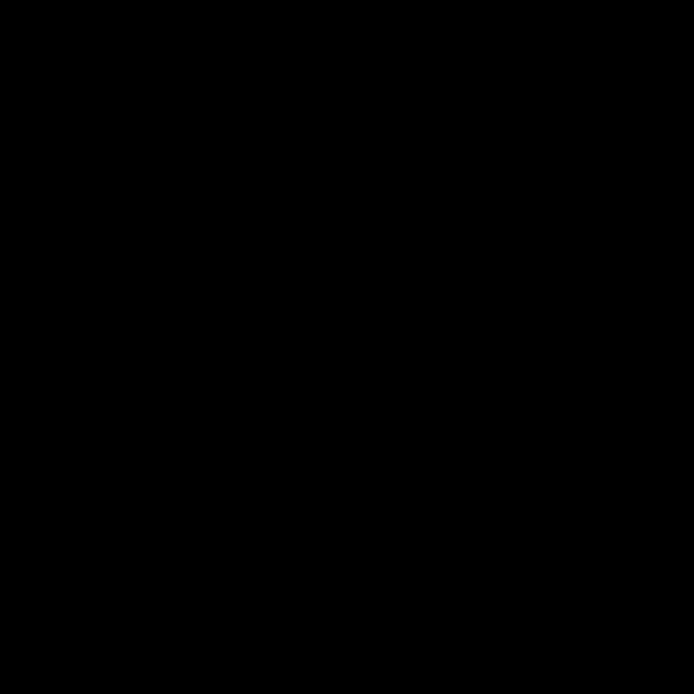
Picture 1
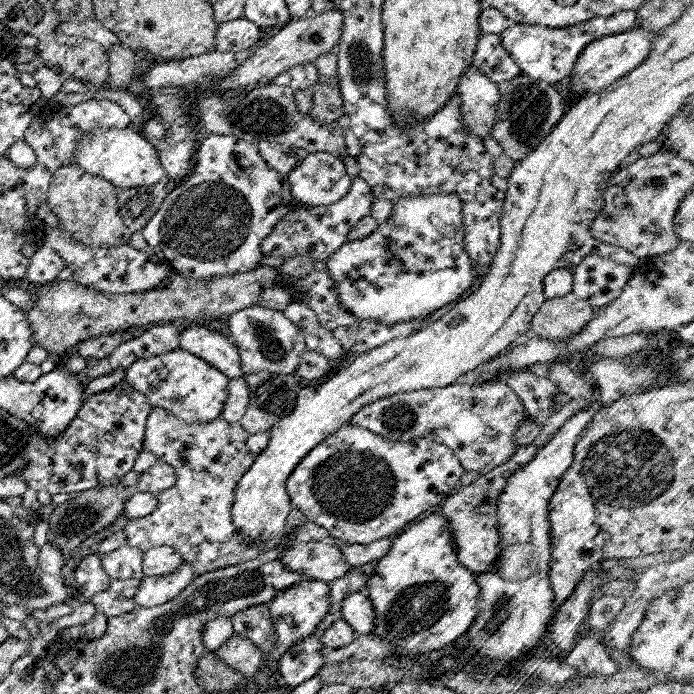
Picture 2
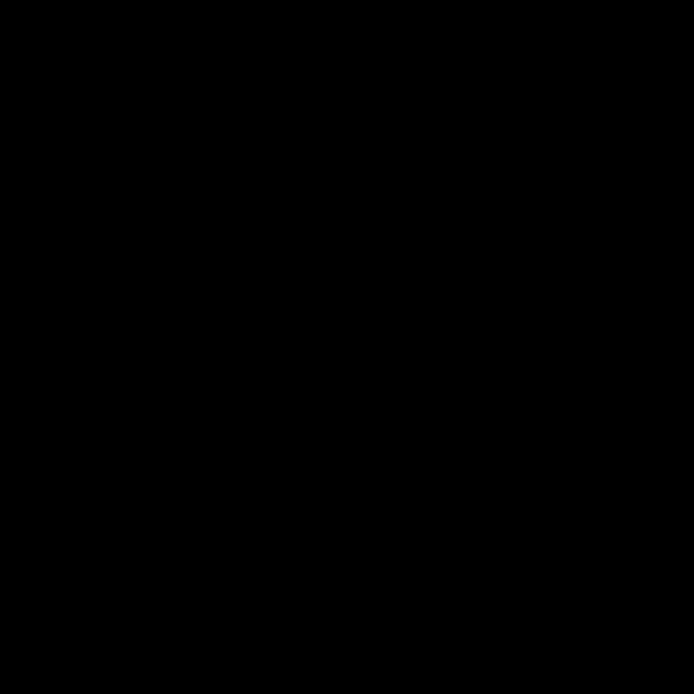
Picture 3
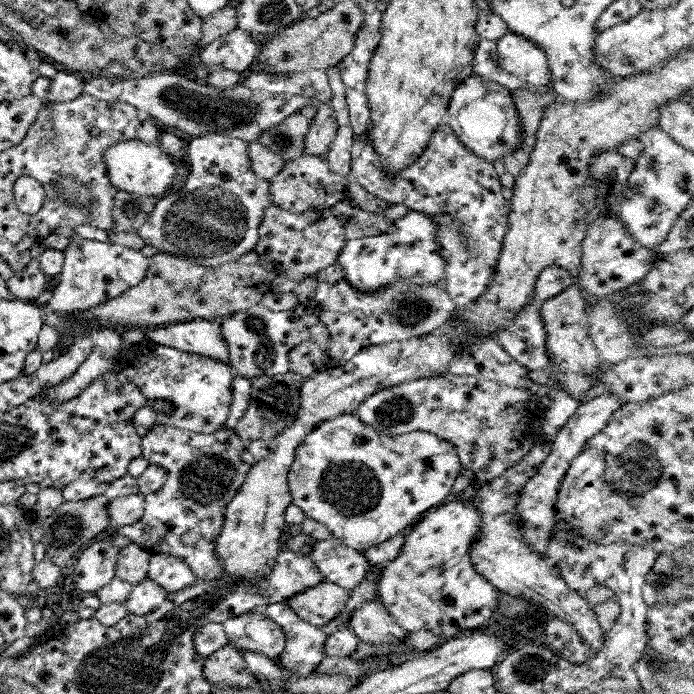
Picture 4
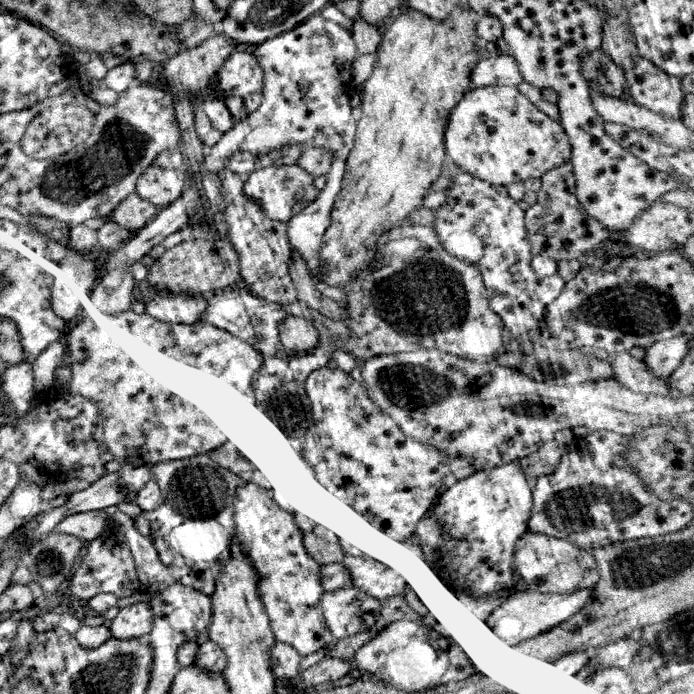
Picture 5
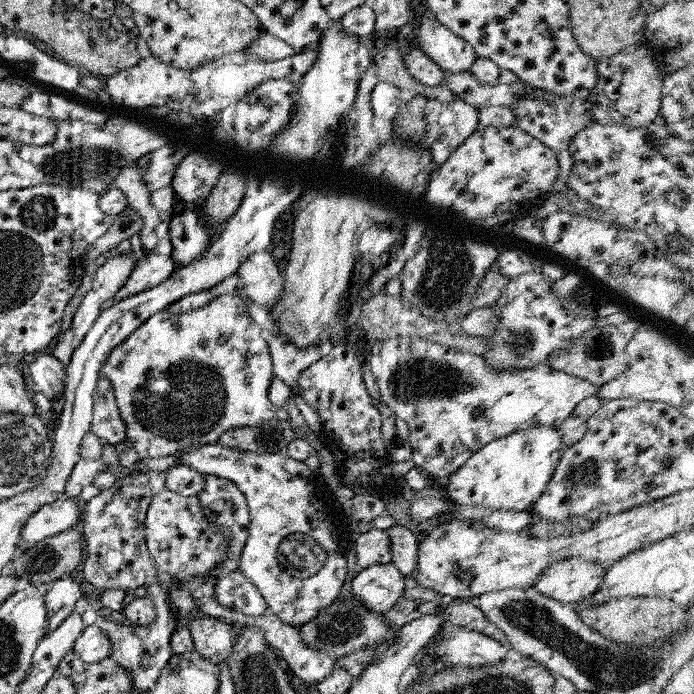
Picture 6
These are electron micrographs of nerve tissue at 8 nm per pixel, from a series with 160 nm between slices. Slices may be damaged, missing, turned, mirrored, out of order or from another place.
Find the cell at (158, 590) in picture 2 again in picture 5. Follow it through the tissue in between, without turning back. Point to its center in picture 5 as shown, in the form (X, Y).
(131, 622)

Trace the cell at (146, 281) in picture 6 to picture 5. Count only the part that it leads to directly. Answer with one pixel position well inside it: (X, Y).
(175, 310)

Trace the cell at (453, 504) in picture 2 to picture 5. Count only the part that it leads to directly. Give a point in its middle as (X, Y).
(549, 565)

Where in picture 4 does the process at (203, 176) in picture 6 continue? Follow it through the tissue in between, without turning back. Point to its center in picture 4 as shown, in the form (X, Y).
(142, 168)

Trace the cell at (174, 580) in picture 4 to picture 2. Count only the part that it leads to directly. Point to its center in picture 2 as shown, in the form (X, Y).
(157, 562)

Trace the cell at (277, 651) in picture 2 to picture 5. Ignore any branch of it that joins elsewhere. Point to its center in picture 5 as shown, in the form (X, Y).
(348, 610)

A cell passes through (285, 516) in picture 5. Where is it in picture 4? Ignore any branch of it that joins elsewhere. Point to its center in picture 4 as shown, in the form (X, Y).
(304, 651)

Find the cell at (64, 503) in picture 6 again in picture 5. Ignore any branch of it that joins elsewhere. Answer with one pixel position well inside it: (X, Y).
(87, 526)

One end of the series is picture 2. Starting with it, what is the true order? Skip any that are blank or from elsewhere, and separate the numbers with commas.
2, 4, 5, 6

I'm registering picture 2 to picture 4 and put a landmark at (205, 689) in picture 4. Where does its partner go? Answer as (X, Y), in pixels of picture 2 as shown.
(205, 689)

